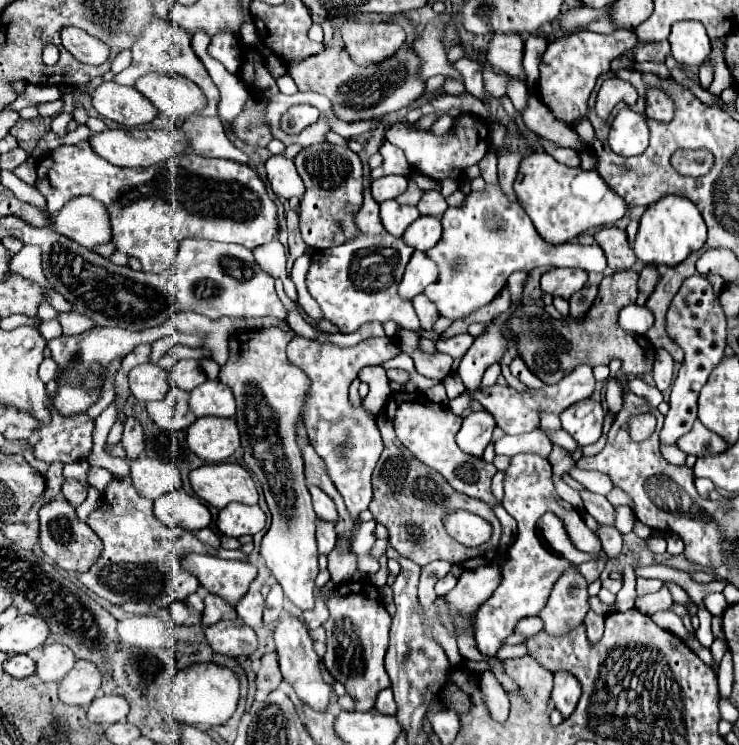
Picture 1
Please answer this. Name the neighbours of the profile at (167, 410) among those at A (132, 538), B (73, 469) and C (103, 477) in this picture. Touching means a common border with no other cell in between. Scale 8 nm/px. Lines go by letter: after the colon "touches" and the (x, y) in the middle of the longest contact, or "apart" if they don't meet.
A: apart
B: apart
C: apart

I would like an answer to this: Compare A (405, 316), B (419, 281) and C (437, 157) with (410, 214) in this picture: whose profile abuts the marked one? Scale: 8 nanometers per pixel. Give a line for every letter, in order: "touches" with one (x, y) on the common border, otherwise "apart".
A: touches (384, 226)
B: apart
C: apart

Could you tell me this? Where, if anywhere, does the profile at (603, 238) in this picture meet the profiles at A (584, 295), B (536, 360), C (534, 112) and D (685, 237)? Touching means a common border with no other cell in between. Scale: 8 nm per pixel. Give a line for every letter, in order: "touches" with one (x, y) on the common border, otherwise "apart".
A: apart
B: touches (623, 270)
C: apart
D: touches (635, 254)

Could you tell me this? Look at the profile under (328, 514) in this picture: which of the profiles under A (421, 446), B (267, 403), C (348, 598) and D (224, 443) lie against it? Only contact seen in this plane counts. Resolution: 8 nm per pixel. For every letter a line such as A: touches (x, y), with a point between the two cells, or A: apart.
A: apart
B: touches (312, 502)
C: apart
D: apart

